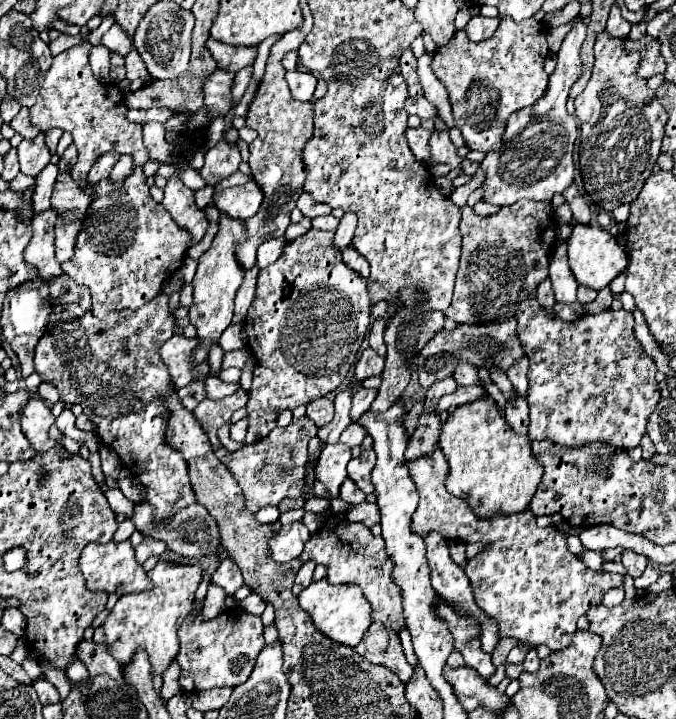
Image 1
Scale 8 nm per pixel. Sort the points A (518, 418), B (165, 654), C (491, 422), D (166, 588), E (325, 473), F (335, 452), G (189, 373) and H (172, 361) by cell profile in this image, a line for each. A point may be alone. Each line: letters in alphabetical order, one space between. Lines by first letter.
A
B D
C
E F
G H

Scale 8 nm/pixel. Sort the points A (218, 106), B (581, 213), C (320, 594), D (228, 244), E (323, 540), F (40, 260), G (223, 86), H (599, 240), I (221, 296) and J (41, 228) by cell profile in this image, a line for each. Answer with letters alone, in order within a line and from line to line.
A G
B
C
D I
E
F J
H

